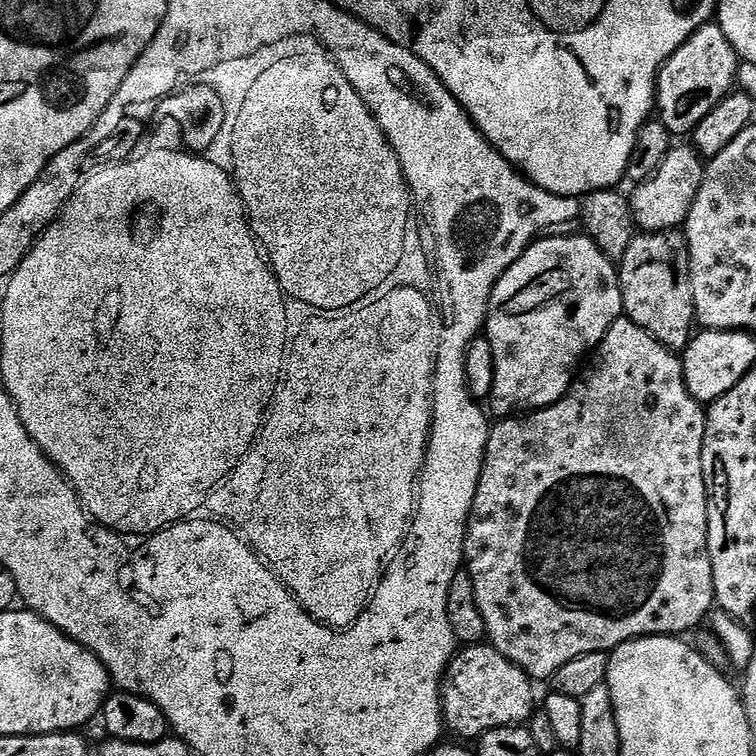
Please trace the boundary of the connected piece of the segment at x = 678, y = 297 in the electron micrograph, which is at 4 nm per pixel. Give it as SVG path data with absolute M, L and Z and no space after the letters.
M683 231L645 232L630 242L630 250L618 262L623 315L672 352L683 353L692 341L696 307L690 286L688 239Z

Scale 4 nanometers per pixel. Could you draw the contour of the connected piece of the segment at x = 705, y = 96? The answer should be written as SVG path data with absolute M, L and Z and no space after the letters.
M719 23L704 24L685 44L678 46L678 50L674 50L674 54L670 54L667 62L660 67L660 76L656 79L655 111L658 113L658 119L672 131L673 137L687 137L696 129L698 122L702 122L702 118L706 118L706 114L714 110L714 106L718 106L732 95L737 87L736 71L739 68L742 68L742 61L736 55L730 38L722 34Z

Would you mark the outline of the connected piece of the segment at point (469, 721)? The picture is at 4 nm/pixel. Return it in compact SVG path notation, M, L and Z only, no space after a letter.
M481 642L457 651L448 663L448 671L444 673L444 682L440 694L440 706L442 720L456 736L465 736L466 739L475 741L484 733L495 728L505 728L511 724L517 726L527 725L531 720L534 709L538 704L538 696L532 693L534 681L531 676L525 674L514 662L510 662L498 650L487 642Z

